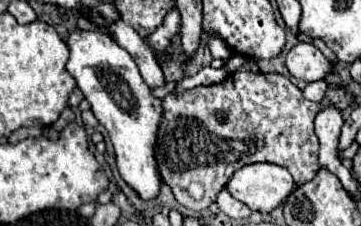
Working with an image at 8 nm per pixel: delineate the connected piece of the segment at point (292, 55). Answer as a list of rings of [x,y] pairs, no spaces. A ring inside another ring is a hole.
[[[299,43],[293,49],[289,49],[285,57],[285,65],[295,79],[307,83],[321,81],[333,67],[313,43]]]

